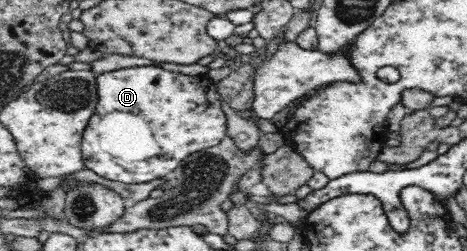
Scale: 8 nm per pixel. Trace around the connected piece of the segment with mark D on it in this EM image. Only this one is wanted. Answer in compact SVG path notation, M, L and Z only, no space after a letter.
M154 65L97 76L98 100L81 142L84 167L111 181L147 183L172 173L192 153L221 143L227 124L215 84L207 73L189 76Z

